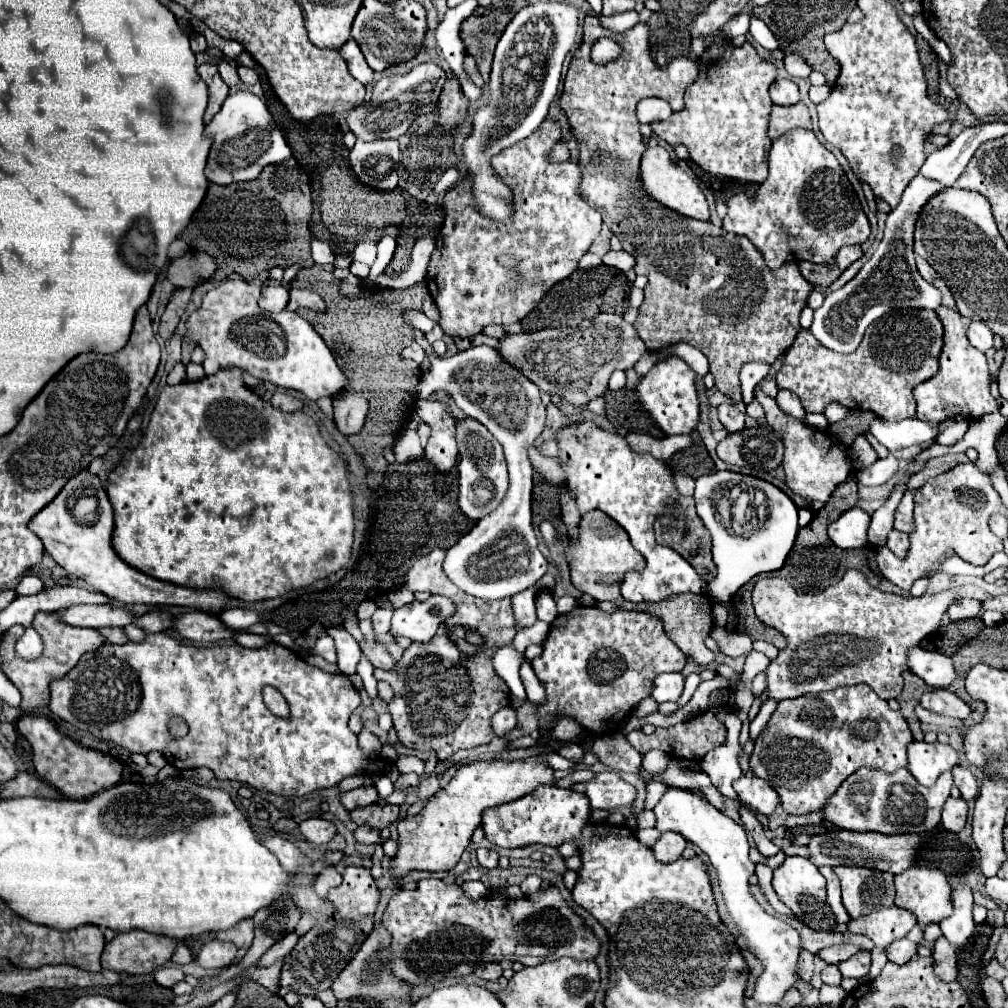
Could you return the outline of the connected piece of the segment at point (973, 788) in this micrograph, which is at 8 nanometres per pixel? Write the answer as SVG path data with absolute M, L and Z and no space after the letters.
M956 766L952 770L952 774L954 774L954 784L958 786L962 798L966 802L976 800L976 796L978 796L978 782L976 782L974 774L968 768L962 768L962 766Z

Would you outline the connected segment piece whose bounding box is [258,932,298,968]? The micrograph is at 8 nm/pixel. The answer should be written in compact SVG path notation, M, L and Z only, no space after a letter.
M292 932L292 934L288 934L288 938L286 940L282 940L282 942L278 942L276 946L272 946L262 958L260 958L260 962L258 962L258 966L260 968L268 968L268 966L272 966L278 958L284 958L294 946L296 946L296 942L298 942L298 938L296 938L296 934Z

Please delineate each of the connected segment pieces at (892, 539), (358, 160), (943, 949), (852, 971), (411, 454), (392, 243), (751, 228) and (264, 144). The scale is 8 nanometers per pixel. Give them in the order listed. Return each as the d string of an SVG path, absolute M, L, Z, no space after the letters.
M890 530L890 534L888 534L888 542L886 542L886 546L896 554L896 556L904 556L906 554L906 550L908 550L908 534L906 532L900 532L900 530Z
M356 140L348 162L358 180L366 186L372 186L374 190L394 190L398 184L398 140Z
M938 938L932 950L934 958L934 972L944 982L956 982L958 978L958 958L956 950L946 942L946 938Z
M858 952L846 962L838 964L844 978L862 978L870 970L870 952Z
M404 430L398 434L394 454L396 454L396 462L412 462L414 458L424 456L424 448L420 444L416 430Z
M384 236L377 244L377 257L375 263L370 268L370 274L366 278L360 278L362 282L366 284L374 284L376 278L388 268L388 264L392 262L392 256L394 256L394 250L396 250L396 240L392 236Z
M788 130L782 138L772 142L770 150L770 174L758 186L754 198L736 194L728 200L728 214L724 216L724 230L746 236L762 252L766 264L774 270L784 262L808 260L814 264L824 264L844 246L844 244L862 244L870 236L868 218L860 206L860 200L846 178L842 166L834 154L820 144L812 130Z
M238 90L230 94L220 112L206 126L206 134L214 138L206 164L206 178L214 184L254 180L268 164L276 164L292 156L292 150L282 132L276 128L276 122L264 100L250 90Z

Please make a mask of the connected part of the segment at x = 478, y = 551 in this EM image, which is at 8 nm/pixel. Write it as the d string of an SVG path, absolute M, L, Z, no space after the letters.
M484 344L454 356L434 356L432 372L416 386L414 396L428 398L436 390L446 390L466 416L480 420L492 432L504 448L510 474L506 498L458 544L448 548L444 572L460 590L482 600L500 600L524 592L546 574L548 566L532 528L532 464L528 458L528 450L540 436L546 418L540 390L520 370L510 366L496 348Z

